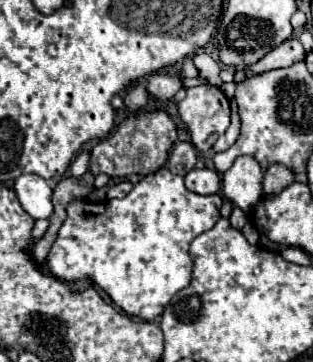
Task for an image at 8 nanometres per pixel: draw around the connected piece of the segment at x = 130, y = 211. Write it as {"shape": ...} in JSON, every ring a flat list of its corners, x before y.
{"shape":[[159,168,153,176,145,176,125,198,113,198,102,203,71,200,67,206,67,218,59,228,57,240,47,254,49,272,61,282,89,280,103,288,109,298,125,310,129,316,141,316,141,320,153,320,163,314,169,300,191,282,193,260,189,256,189,244,205,230,213,228,221,218,223,204,219,194,202,196,186,189,184,178,167,168]]}

